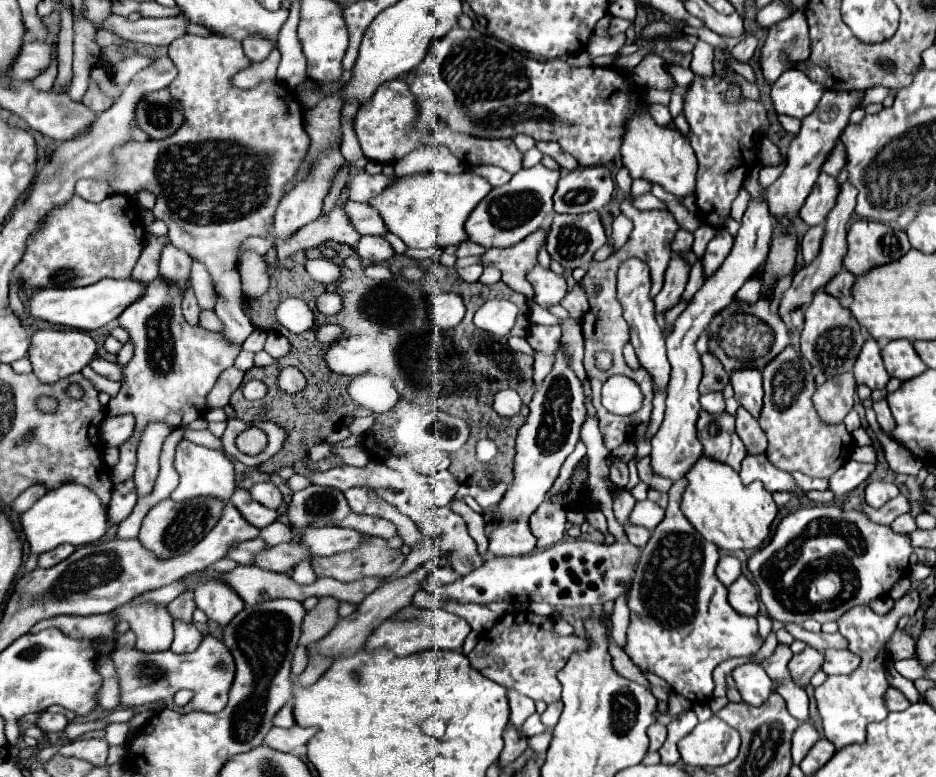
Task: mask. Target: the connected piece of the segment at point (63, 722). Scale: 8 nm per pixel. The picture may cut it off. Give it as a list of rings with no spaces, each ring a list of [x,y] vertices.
[[[43,712],[41,714],[41,718],[39,718],[39,722],[37,722],[37,726],[43,730],[43,732],[61,732],[61,730],[65,730],[65,726],[67,726],[67,718],[63,716],[63,714],[51,714],[51,712]]]

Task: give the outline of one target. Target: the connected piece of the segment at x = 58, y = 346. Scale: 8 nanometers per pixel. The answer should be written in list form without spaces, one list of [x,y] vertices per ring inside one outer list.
[[[39,330],[33,334],[29,346],[29,360],[33,364],[33,374],[45,384],[55,384],[57,380],[81,372],[93,356],[95,356],[95,342],[83,330]]]

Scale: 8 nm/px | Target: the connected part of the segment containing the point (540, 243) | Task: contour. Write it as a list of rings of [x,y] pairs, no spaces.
[[[541,228],[511,248],[491,248],[481,256],[483,266],[495,266],[501,270],[501,280],[509,288],[533,300],[533,288],[527,282],[527,272],[537,264],[537,254],[545,246],[547,234],[549,230]]]

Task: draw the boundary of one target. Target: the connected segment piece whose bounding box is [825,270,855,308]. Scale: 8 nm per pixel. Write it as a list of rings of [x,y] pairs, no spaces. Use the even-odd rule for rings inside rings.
[[[847,270],[837,272],[837,276],[833,276],[833,280],[829,280],[829,286],[825,286],[825,290],[835,296],[845,308],[849,308],[851,304],[851,286],[853,286],[855,276]]]

